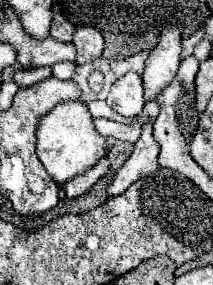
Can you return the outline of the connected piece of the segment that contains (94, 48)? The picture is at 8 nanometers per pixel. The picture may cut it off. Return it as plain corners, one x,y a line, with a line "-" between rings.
83,25
83,27
75,29
73,45
77,49
75,63
85,65
85,63
91,63
91,61
101,57
101,53
103,53
103,35
97,29

